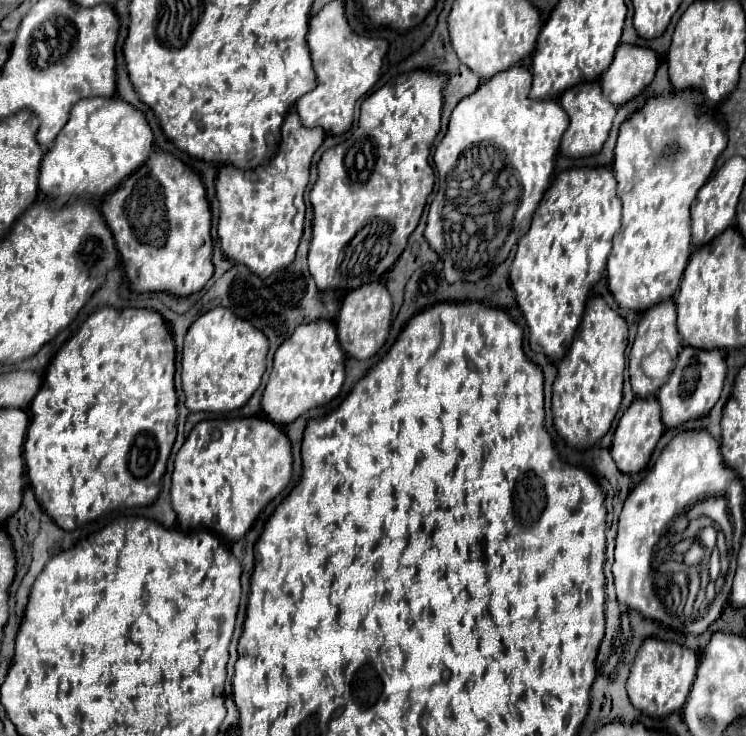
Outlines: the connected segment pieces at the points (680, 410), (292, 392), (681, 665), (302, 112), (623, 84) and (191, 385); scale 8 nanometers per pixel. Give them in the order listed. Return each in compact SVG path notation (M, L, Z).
M683 347L677 355L677 365L669 381L657 393L661 405L661 421L665 427L677 427L689 419L707 415L721 395L725 375L727 365L719 351L695 351L695 347Z
M317 319L299 325L289 339L285 339L273 355L273 369L263 391L261 407L277 425L293 423L311 407L329 403L345 381L345 351L339 347L333 321Z
M647 639L631 665L631 675L627 681L627 691L631 703L649 717L667 717L685 705L689 689L695 679L699 657L695 651L663 639Z
M335 1L311 15L307 45L317 85L297 101L297 113L305 127L323 127L327 133L341 135L353 123L355 103L377 83L389 43L385 39L361 37L355 33L349 25L345 3Z
M621 43L613 63L599 79L603 95L611 103L623 105L653 81L657 67L659 59L653 49Z
M215 307L203 313L185 335L181 381L187 395L187 409L227 413L243 407L261 383L261 375L267 367L267 349L267 337L229 309Z

